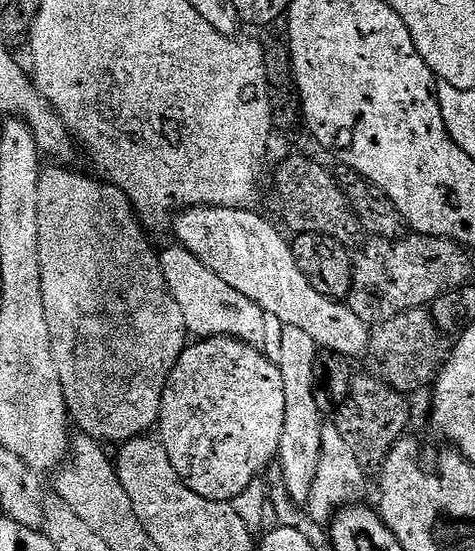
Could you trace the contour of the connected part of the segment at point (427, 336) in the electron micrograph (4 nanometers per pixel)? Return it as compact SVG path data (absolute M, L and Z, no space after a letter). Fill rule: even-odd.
M429 309L412 310L408 318L411 322L407 330L398 326L400 322L397 318L381 322L371 329L369 353L381 362L380 370L388 376L389 386L400 394L410 396L413 390L420 390L426 385L429 387L437 379L446 365L448 342L446 346L443 331L437 328L430 331L422 327L422 322L431 321Z

